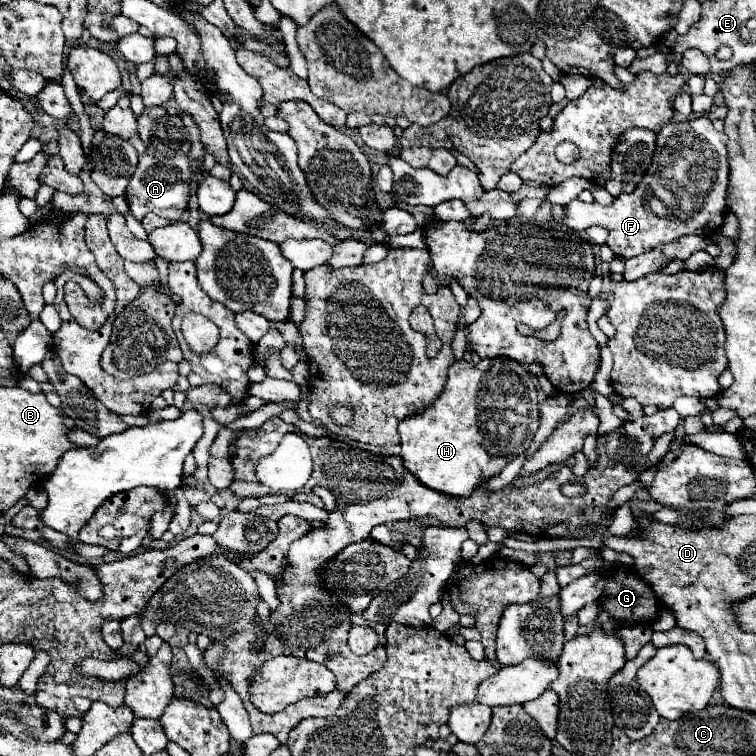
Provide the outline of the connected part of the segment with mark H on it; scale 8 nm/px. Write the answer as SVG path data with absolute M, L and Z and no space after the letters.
M489 358L481 360L479 364L459 360L449 368L449 378L445 382L441 396L437 396L435 402L429 404L425 410L415 412L399 422L403 448L401 456L405 468L411 470L417 476L417 480L421 480L425 486L441 490L451 496L465 498L475 490L475 486L481 480L499 474L507 462L523 454L529 448L537 428L539 428L537 388L523 364L509 358Z

